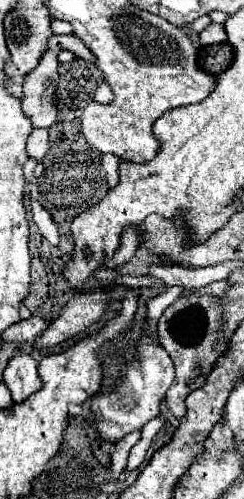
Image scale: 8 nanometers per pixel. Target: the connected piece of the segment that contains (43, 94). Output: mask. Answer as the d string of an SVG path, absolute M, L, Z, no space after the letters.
M53 35L47 41L47 49L39 61L39 67L35 67L33 71L29 71L29 75L23 77L23 99L21 99L21 107L25 111L25 115L31 117L33 127L51 127L57 115L57 107L55 107L55 87L57 87L57 79L59 79L59 61L57 61L57 53L61 49L69 49L73 51L77 57L85 59L85 61L93 61L93 55L89 55L89 49L75 37L75 35Z

